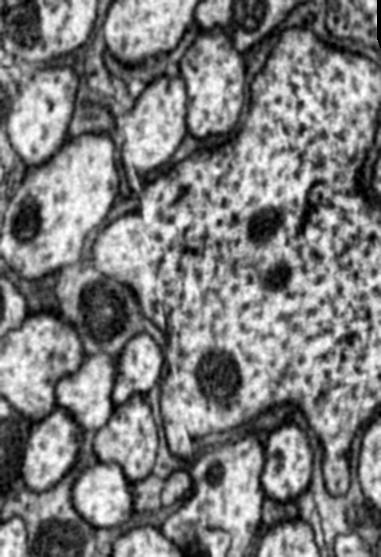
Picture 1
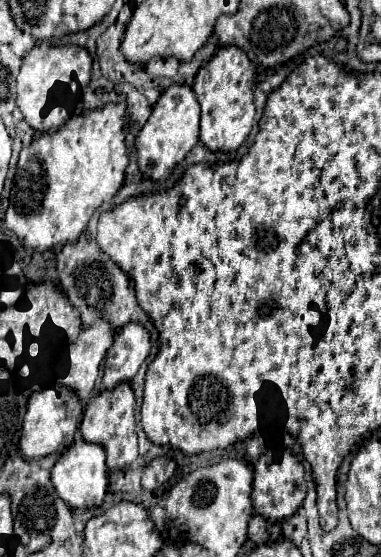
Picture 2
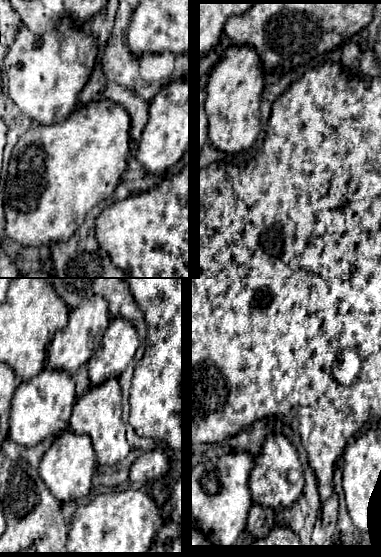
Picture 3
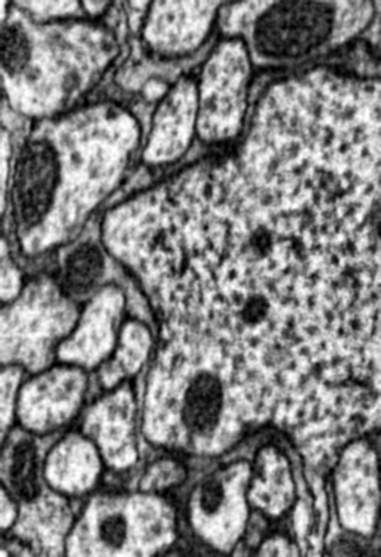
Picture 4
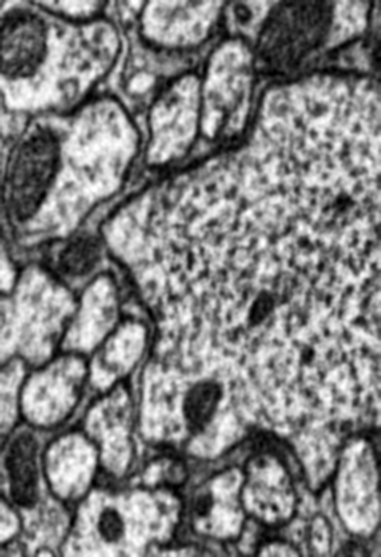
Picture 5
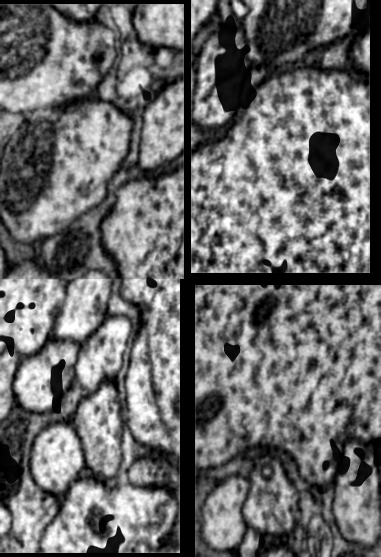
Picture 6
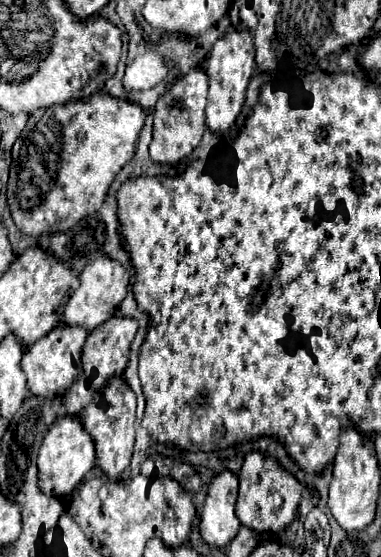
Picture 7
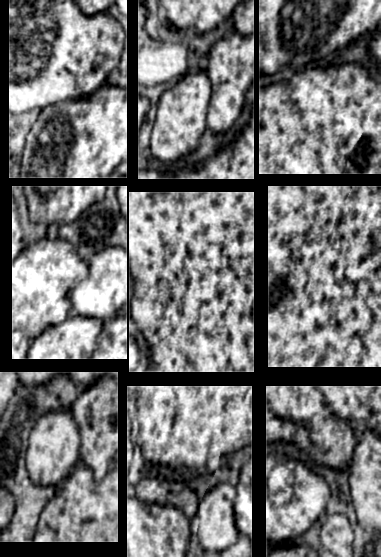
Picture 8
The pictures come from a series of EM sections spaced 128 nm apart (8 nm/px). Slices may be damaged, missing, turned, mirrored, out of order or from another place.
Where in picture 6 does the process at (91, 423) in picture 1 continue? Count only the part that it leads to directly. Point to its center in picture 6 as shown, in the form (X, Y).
(87, 306)

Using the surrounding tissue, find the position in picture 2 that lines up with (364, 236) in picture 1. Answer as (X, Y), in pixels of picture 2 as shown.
(360, 261)

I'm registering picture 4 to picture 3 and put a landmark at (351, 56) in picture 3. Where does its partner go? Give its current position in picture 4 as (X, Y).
(349, 55)

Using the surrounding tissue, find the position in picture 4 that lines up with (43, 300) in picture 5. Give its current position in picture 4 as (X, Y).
(46, 304)

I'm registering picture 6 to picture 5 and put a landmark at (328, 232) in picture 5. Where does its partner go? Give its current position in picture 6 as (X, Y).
(319, 227)

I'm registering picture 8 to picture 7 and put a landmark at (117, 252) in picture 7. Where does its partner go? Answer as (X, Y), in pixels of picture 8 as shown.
(121, 249)

